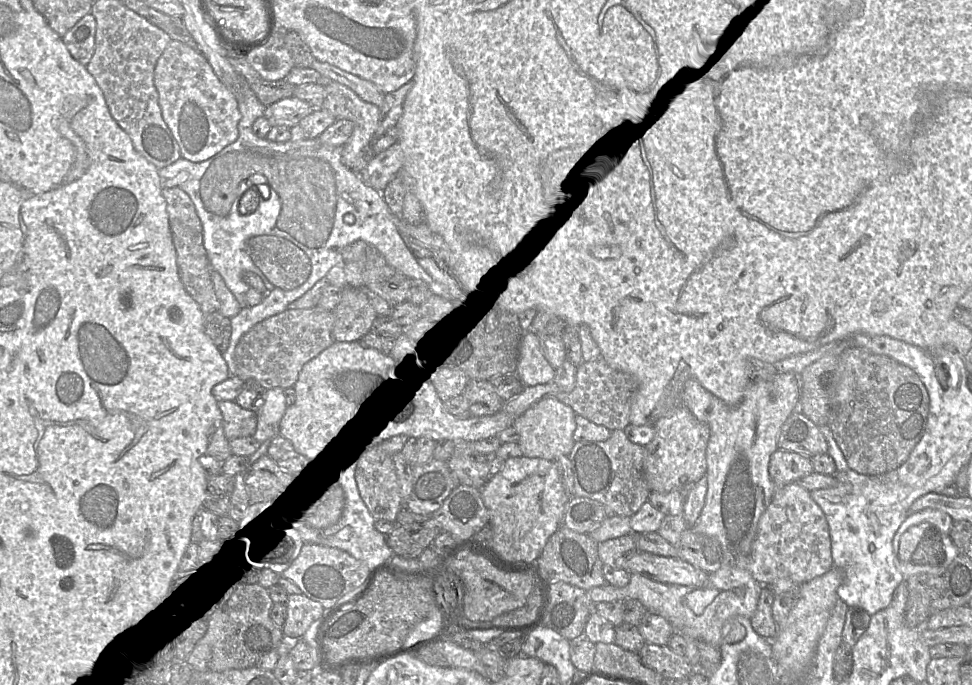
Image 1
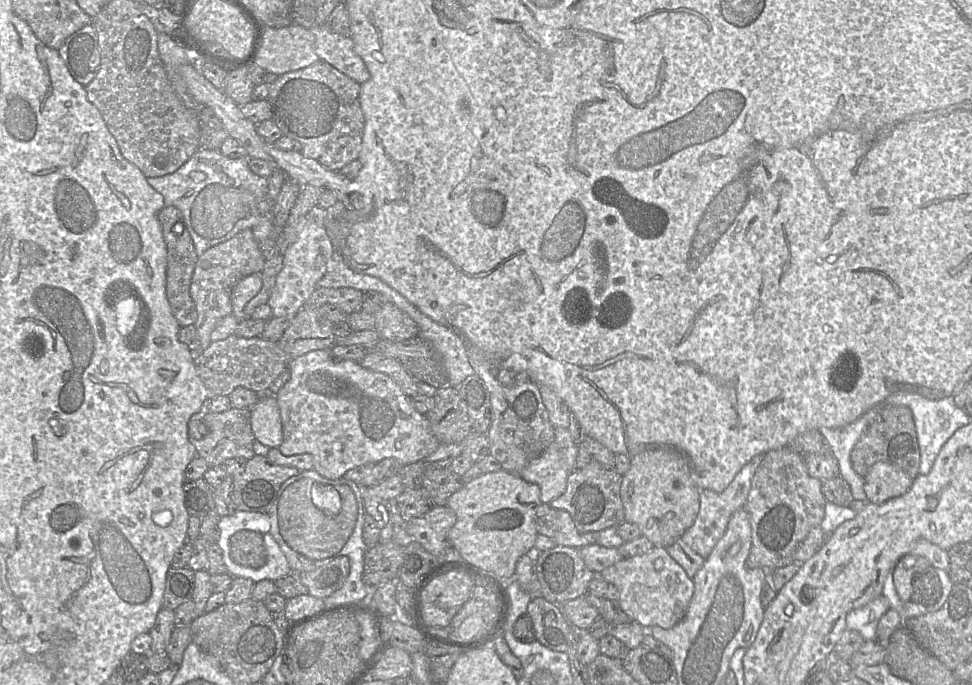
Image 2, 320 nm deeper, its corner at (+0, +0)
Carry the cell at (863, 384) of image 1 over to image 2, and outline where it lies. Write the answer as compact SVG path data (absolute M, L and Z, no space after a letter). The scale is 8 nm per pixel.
M903 405L885 406L855 444L850 459L854 471L862 477L877 462L893 464L912 479L919 475L920 449L911 409Z

